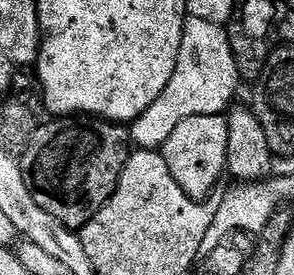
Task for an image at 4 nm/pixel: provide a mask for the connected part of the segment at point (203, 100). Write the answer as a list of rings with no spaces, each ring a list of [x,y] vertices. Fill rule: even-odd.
[[[187,16],[176,71],[156,103],[152,103],[152,107],[148,107],[148,111],[144,111],[129,126],[133,144],[138,149],[158,151],[165,145],[168,135],[184,123],[184,119],[225,114],[230,100],[238,93],[238,81],[240,74],[230,46],[229,32],[221,24]]]

